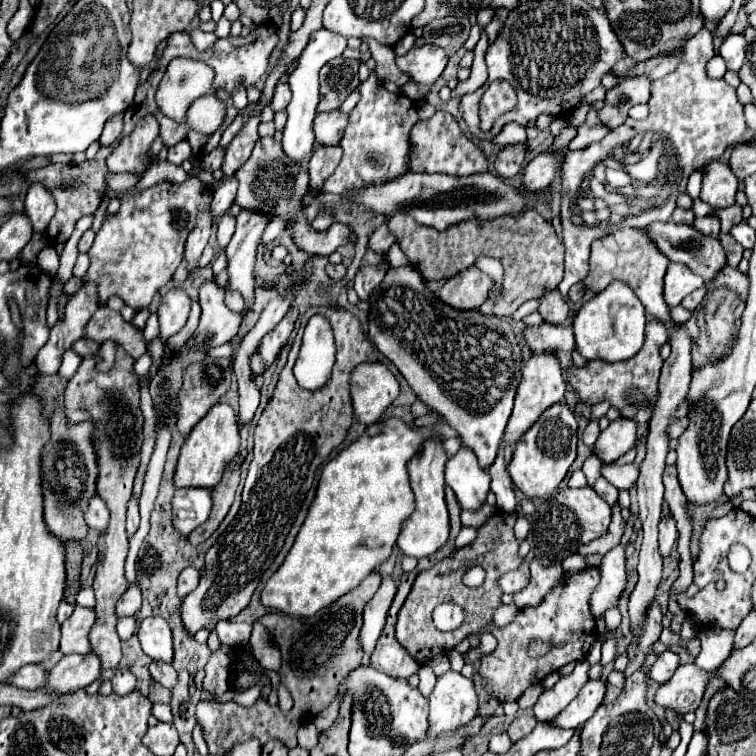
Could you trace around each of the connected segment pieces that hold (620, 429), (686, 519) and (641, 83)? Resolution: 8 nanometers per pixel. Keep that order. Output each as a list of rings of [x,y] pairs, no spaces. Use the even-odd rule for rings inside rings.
[[[618,418],[610,422],[606,430],[600,432],[594,444],[594,454],[604,464],[612,464],[620,456],[624,456],[628,450],[632,450],[634,444],[636,444],[636,424],[632,424],[632,420]]]
[[[666,466],[664,470],[664,500],[668,502],[670,510],[674,510],[674,518],[678,522],[678,532],[680,532],[680,552],[690,552],[690,536],[692,536],[692,520],[688,514],[688,500],[682,492],[682,486],[678,482],[678,472],[674,466]]]
[[[646,76],[626,78],[614,90],[606,92],[604,108],[598,112],[606,128],[614,130],[628,118],[628,110],[634,104],[648,102],[650,98],[650,80]]]

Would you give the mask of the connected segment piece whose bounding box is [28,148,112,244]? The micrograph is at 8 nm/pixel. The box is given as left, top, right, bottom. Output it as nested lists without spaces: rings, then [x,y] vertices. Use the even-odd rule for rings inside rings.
[[[100,148],[100,152],[96,154],[94,160],[86,160],[86,162],[80,162],[80,164],[48,164],[44,168],[28,172],[28,182],[30,184],[34,184],[34,182],[46,184],[46,188],[54,194],[56,204],[58,204],[58,210],[56,210],[56,214],[54,214],[54,218],[48,224],[48,230],[46,230],[50,242],[54,242],[54,244],[66,242],[70,238],[76,222],[82,216],[96,212],[96,208],[100,204],[98,192],[106,192],[108,190],[104,178],[108,174],[106,158],[108,158],[110,152],[112,152],[112,148]]]

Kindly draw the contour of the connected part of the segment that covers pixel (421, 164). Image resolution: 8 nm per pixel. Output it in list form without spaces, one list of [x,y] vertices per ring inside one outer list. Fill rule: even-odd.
[[[438,110],[430,120],[420,120],[412,128],[412,170],[414,172],[440,172],[440,174],[450,174],[450,176],[468,176],[468,174],[478,174],[488,170],[488,162],[480,148],[476,148],[460,130],[458,122],[452,118],[452,114]]]

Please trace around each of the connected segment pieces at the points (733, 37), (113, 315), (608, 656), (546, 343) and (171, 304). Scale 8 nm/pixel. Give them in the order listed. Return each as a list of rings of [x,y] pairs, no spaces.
[[[730,34],[724,44],[720,46],[720,56],[726,60],[728,70],[738,72],[738,68],[744,62],[744,50],[746,50],[746,40],[740,34]]]
[[[100,306],[94,312],[94,316],[90,318],[90,322],[86,326],[86,338],[96,340],[100,344],[104,340],[112,338],[114,342],[122,344],[122,348],[134,360],[138,360],[146,352],[146,342],[144,342],[142,332],[138,328],[134,328],[130,322],[124,322],[120,312],[114,312],[108,306]]]
[[[610,634],[610,638],[602,644],[602,658],[600,664],[606,666],[608,662],[612,662],[616,656],[616,634]]]
[[[542,322],[540,326],[526,326],[524,340],[532,350],[540,352],[568,352],[574,350],[572,326],[554,326]]]
[[[170,288],[162,296],[162,302],[158,308],[162,342],[166,342],[170,336],[174,336],[186,324],[190,304],[192,304],[192,298],[182,288]]]

